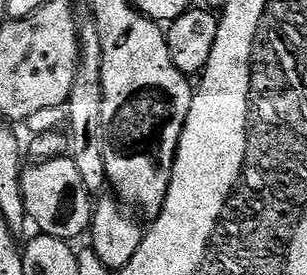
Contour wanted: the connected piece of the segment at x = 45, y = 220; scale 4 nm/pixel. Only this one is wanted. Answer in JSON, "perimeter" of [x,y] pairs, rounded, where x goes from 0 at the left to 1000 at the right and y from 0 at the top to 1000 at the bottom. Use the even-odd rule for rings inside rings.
{"perimeter":[[[228,567],[147,578],[91,600],[65,640],[68,713],[78,716],[81,771],[117,822],[127,851],[156,851],[176,865],[248,873],[296,833],[303,713],[251,625],[251,596]]]}

